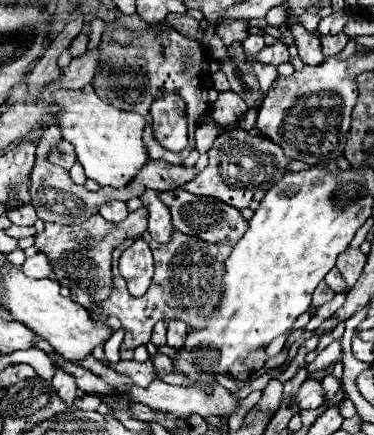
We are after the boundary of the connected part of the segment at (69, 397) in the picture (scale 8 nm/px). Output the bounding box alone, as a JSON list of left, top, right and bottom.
[51,370,79,410]

